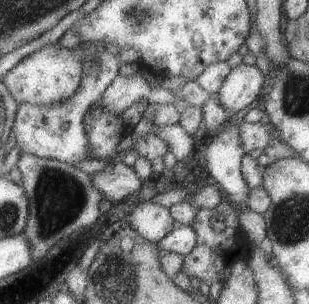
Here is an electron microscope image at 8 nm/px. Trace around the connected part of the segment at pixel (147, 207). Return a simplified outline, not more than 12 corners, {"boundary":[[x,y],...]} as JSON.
{"boundary":[[142,201],[124,218],[145,240],[175,228],[170,209]]}

